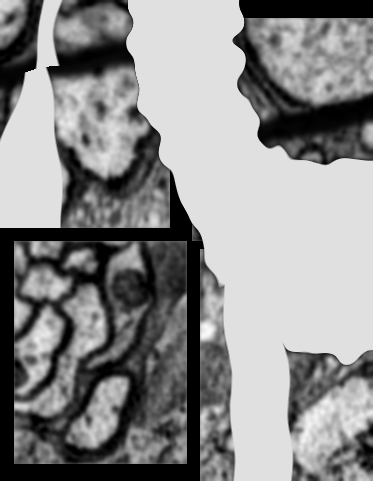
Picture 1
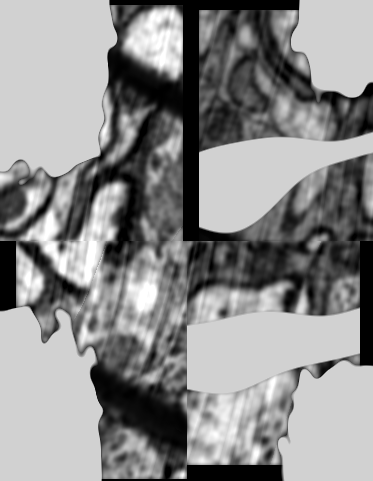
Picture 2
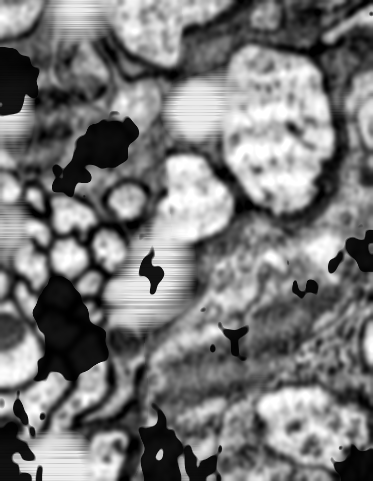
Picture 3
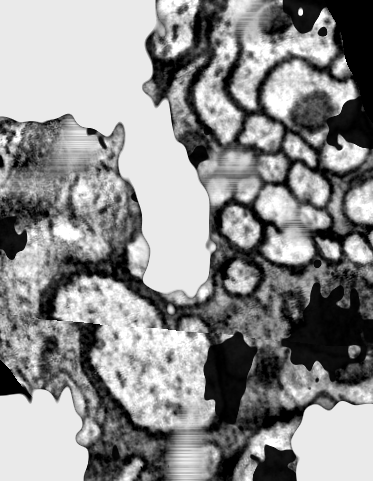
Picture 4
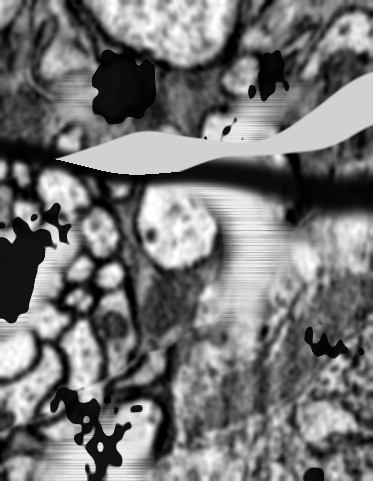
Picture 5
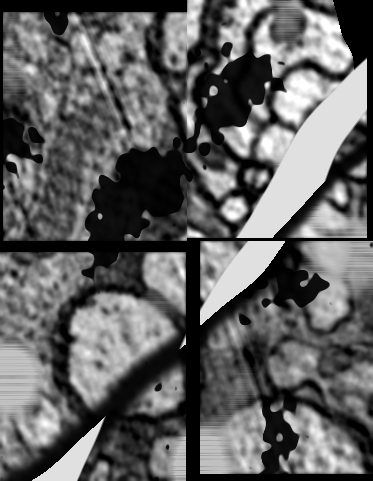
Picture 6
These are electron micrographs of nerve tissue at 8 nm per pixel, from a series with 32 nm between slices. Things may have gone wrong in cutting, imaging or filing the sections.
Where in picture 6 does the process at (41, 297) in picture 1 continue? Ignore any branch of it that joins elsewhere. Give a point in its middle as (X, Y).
(274, 144)

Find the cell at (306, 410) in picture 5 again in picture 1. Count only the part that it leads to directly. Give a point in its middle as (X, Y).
(337, 420)

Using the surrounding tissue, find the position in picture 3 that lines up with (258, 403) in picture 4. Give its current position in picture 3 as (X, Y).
(196, 50)

